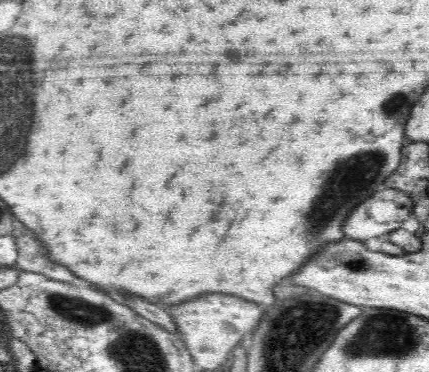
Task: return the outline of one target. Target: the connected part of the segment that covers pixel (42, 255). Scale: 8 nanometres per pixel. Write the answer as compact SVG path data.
M23 234L16 237L16 244L17 250L19 250L16 265L20 271L30 271L49 279L55 279L55 281L70 284L76 278L76 275L69 273L63 265L53 263L47 256L49 250L45 250L44 245L32 234Z

